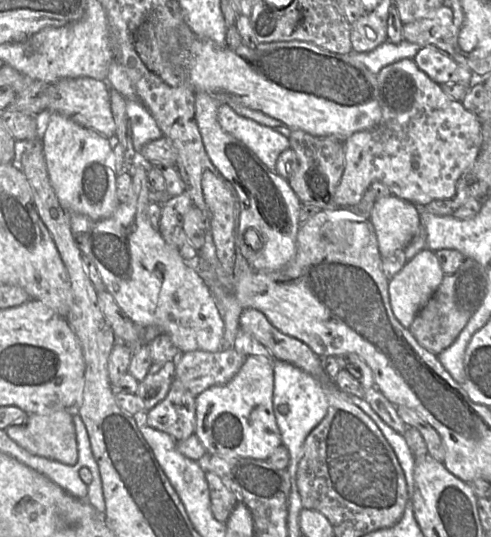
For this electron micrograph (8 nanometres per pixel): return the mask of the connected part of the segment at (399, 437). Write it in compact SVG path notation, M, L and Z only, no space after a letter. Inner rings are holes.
M356 398L356 402L362 407L362 410L376 423L379 427L386 440L394 450L401 467L404 471L405 477L407 479L407 486L409 488L409 495L414 488L414 467L415 467L415 457L412 454L409 446L404 438L403 434L396 432L390 426L388 426L379 415L371 408L369 403L365 400Z

